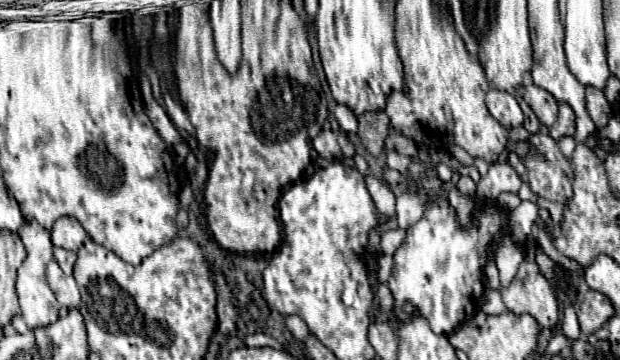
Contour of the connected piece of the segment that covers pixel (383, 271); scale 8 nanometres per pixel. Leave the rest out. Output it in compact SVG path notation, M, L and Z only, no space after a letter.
M382 255L382 257L380 257L380 261L378 261L378 265L380 265L380 269L378 269L378 281L384 281L386 277L390 277L394 261L392 261L392 257Z

